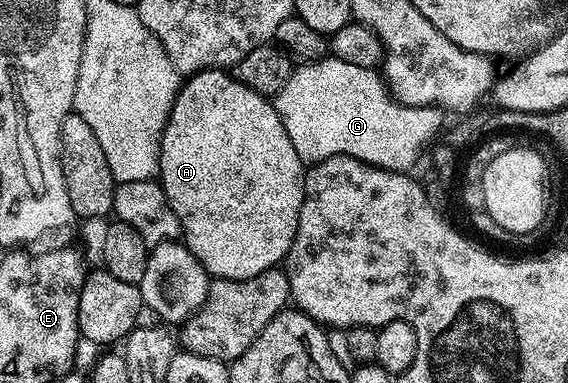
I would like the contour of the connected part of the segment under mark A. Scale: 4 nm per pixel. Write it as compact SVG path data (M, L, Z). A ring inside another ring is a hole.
M203 69L200 73L191 74L181 84L179 91L176 92L176 98L160 140L158 180L166 191L166 199L174 215L178 215L183 244L188 246L188 249L198 259L198 263L202 263L202 267L213 278L225 277L239 281L250 279L254 275L262 275L262 271L277 268L287 258L288 252L292 250L294 235L298 231L298 215L302 211L304 202L305 176L305 162L298 159L298 151L294 151L294 143L290 143L290 135L286 135L286 127L282 127L282 119L278 115L275 104L269 98L246 87L231 72L222 69Z

